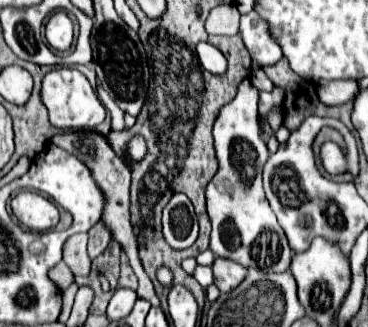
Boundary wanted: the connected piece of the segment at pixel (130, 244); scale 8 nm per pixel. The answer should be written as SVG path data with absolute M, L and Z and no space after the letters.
M78 130L78 132L60 132L56 136L52 136L50 144L56 144L58 148L64 148L66 152L70 152L72 156L76 156L78 160L82 160L82 164L92 172L92 178L96 178L96 182L100 184L100 190L104 192L104 212L102 212L102 222L108 224L108 228L112 228L114 234L122 234L122 248L126 250L128 258L132 260L132 268L136 272L138 282L138 298L148 300L152 306L160 306L160 300L156 296L154 286L150 282L150 278L146 276L140 260L138 260L138 246L136 246L136 234L132 232L132 224L130 224L130 166L126 164L124 158L116 156L114 150L110 148L108 140L102 134L90 132L90 130Z

